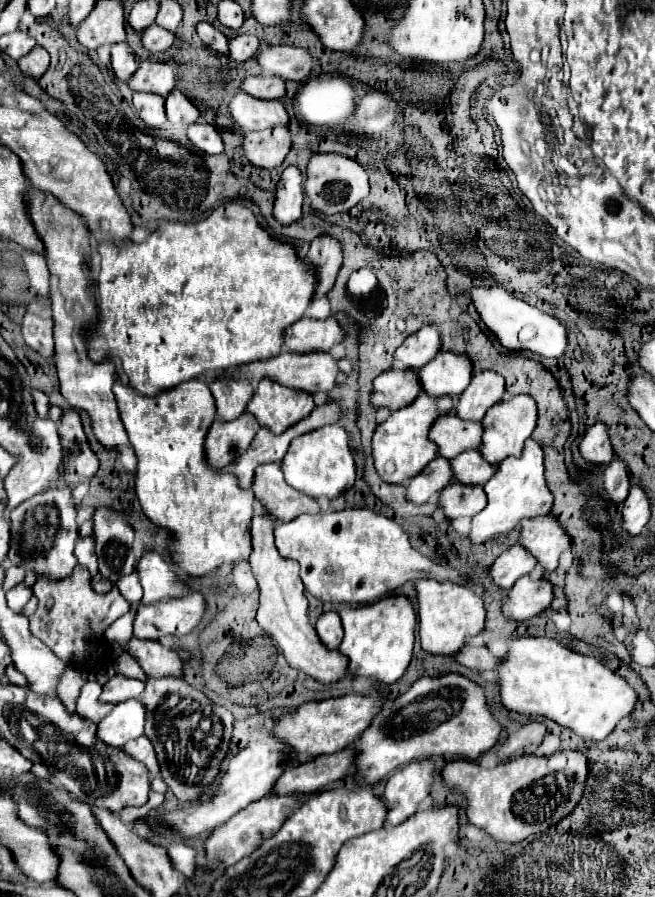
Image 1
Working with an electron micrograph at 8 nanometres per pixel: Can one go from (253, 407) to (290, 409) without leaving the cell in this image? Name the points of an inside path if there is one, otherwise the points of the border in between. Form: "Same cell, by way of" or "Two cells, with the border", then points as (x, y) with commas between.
Same cell, by way of (269, 403)

